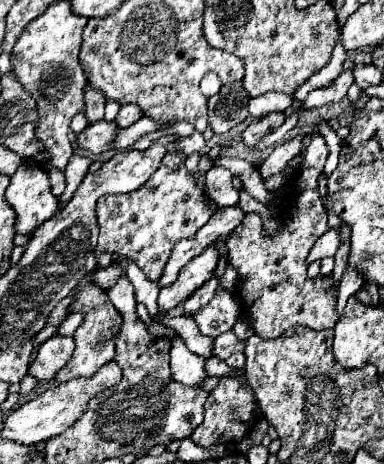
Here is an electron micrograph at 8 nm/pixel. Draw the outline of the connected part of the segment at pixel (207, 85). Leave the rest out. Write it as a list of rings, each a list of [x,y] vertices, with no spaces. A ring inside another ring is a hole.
[[[206,76],[206,78],[200,82],[200,90],[202,90],[202,94],[204,94],[206,98],[218,94],[220,88],[222,88],[222,82],[218,80],[218,76]]]

